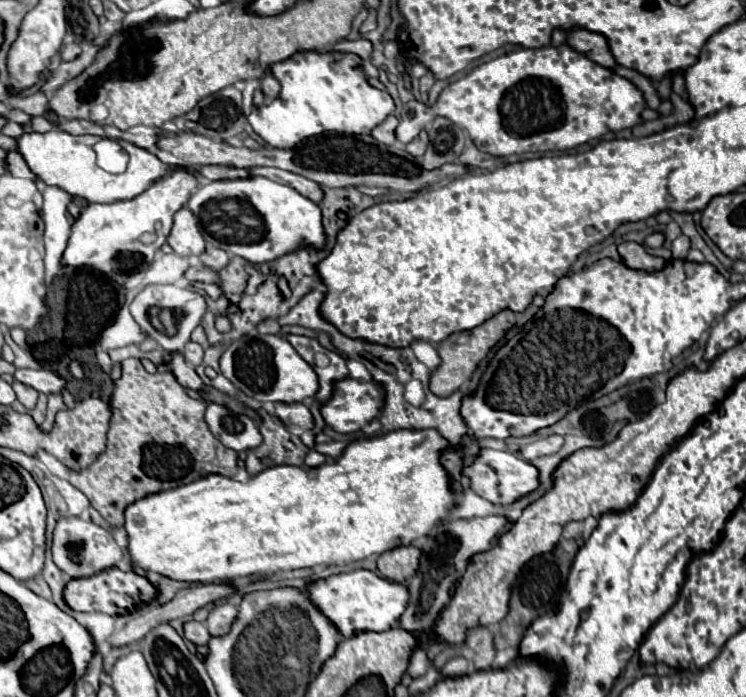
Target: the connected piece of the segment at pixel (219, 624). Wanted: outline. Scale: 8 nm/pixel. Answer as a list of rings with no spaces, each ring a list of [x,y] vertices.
[[[228,603],[216,605],[216,607],[212,609],[212,613],[210,613],[210,617],[208,617],[208,623],[206,623],[210,635],[212,635],[212,637],[222,637],[222,635],[226,635],[226,633],[230,631],[232,623],[236,621],[236,615],[238,615],[236,607],[232,607],[232,605],[228,605]]]

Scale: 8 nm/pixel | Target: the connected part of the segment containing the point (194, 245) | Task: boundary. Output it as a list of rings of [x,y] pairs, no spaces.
[[[182,207],[174,215],[174,225],[168,235],[168,245],[178,253],[178,255],[200,255],[206,247],[204,237],[198,229],[196,217],[188,207]]]

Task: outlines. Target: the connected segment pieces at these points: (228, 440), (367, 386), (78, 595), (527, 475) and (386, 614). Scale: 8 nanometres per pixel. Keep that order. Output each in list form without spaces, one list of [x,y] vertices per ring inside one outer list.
[[[208,403],[204,421],[210,433],[226,447],[234,451],[254,449],[262,443],[262,435],[254,421],[246,415],[234,415],[230,409],[218,403]]]
[[[342,379],[334,385],[332,399],[322,405],[322,417],[338,433],[360,431],[382,409],[384,391],[378,383]]]
[[[116,567],[100,571],[92,577],[80,577],[70,579],[64,587],[64,601],[74,611],[100,611],[108,615],[120,615],[124,611],[130,611],[140,601],[150,601],[158,595],[158,591],[150,585],[150,581],[142,575],[136,575],[134,571],[120,571]]]
[[[480,449],[480,453],[474,457],[472,465],[464,467],[462,473],[470,481],[470,489],[480,495],[482,499],[498,505],[510,505],[516,499],[524,497],[526,493],[534,491],[538,487],[538,471],[530,463],[518,459],[510,451],[494,451],[494,449]]]
[[[366,569],[318,579],[306,585],[306,593],[312,605],[338,629],[344,639],[358,631],[388,631],[396,627],[408,603],[408,591],[404,585],[392,583]]]

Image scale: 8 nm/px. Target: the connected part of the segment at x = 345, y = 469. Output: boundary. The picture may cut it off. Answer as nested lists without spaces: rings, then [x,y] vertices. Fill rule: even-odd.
[[[424,429],[424,431],[392,431],[392,433],[384,433],[378,437],[370,437],[370,439],[360,439],[350,443],[344,453],[328,465],[316,467],[316,469],[308,469],[308,467],[292,467],[292,465],[280,465],[280,467],[270,467],[254,477],[250,477],[246,483],[234,481],[230,477],[218,475],[218,473],[210,473],[206,477],[200,477],[198,481],[192,481],[188,485],[180,485],[168,491],[160,491],[154,495],[148,495],[144,499],[138,499],[134,503],[130,503],[124,511],[126,523],[124,529],[128,533],[128,553],[132,557],[132,565],[134,569],[144,569],[144,571],[156,571],[164,577],[170,577],[174,581],[188,581],[188,583],[218,583],[218,581],[226,581],[226,579],[234,579],[234,577],[244,577],[244,575],[266,575],[266,573],[278,573],[282,571],[290,571],[290,569],[304,569],[304,567],[316,567],[316,565],[348,565],[360,559],[366,559],[370,555],[382,555],[388,549],[400,547],[400,545],[410,545],[416,537],[426,535],[436,523],[440,523],[454,507],[452,499],[454,493],[448,485],[448,475],[442,469],[438,457],[440,451],[446,447],[448,443],[444,443],[444,437],[436,431],[436,429]]]

